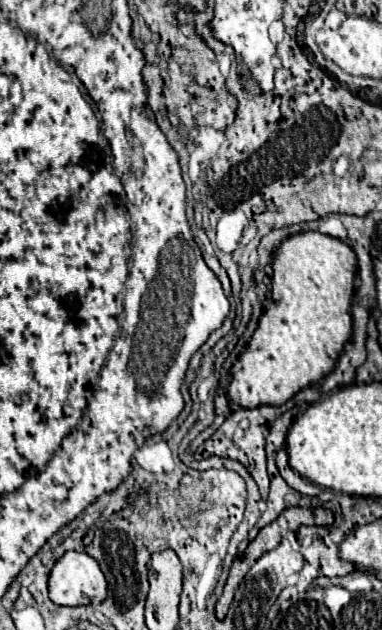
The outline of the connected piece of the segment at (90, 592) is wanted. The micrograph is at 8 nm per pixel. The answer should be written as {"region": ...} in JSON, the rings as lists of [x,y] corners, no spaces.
{"region":[[[68,551],[50,571],[50,599],[56,605],[98,605],[108,595],[106,577],[98,561],[86,553]]]}

